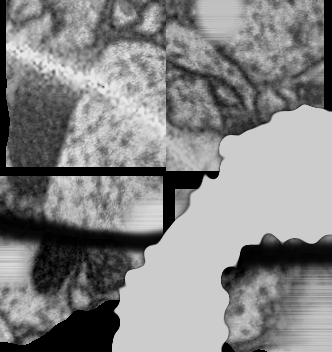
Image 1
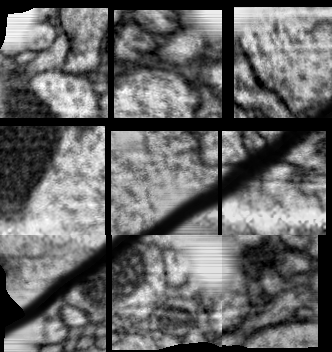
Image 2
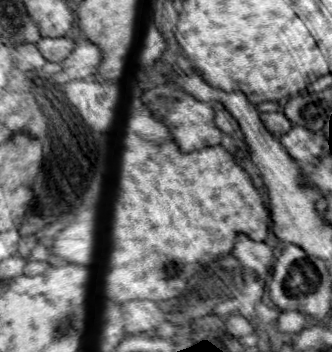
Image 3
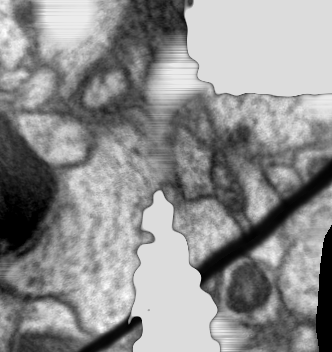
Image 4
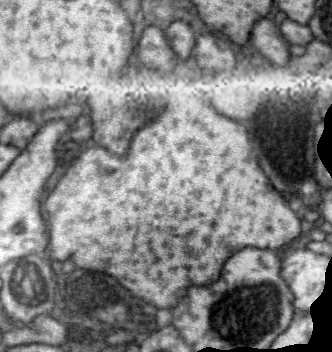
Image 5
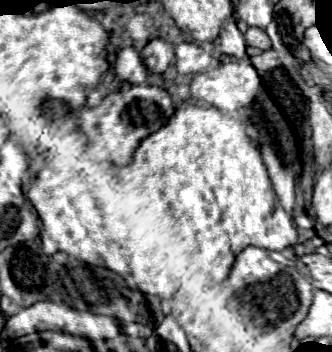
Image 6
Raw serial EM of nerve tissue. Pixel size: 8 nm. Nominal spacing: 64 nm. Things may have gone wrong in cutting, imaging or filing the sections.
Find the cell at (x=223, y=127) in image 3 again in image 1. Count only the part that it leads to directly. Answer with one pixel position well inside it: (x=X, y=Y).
(x=225, y=95)

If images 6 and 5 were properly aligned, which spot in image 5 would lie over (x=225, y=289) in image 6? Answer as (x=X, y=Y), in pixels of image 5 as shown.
(x=221, y=289)

